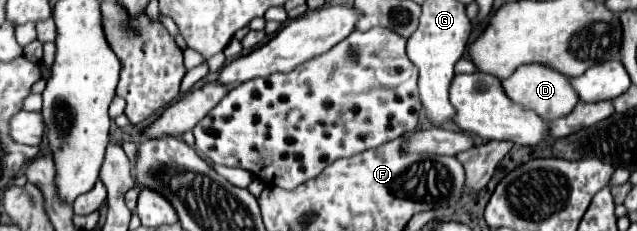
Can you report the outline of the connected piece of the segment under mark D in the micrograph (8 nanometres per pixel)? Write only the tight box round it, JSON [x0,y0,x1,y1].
[503,64,579,120]

